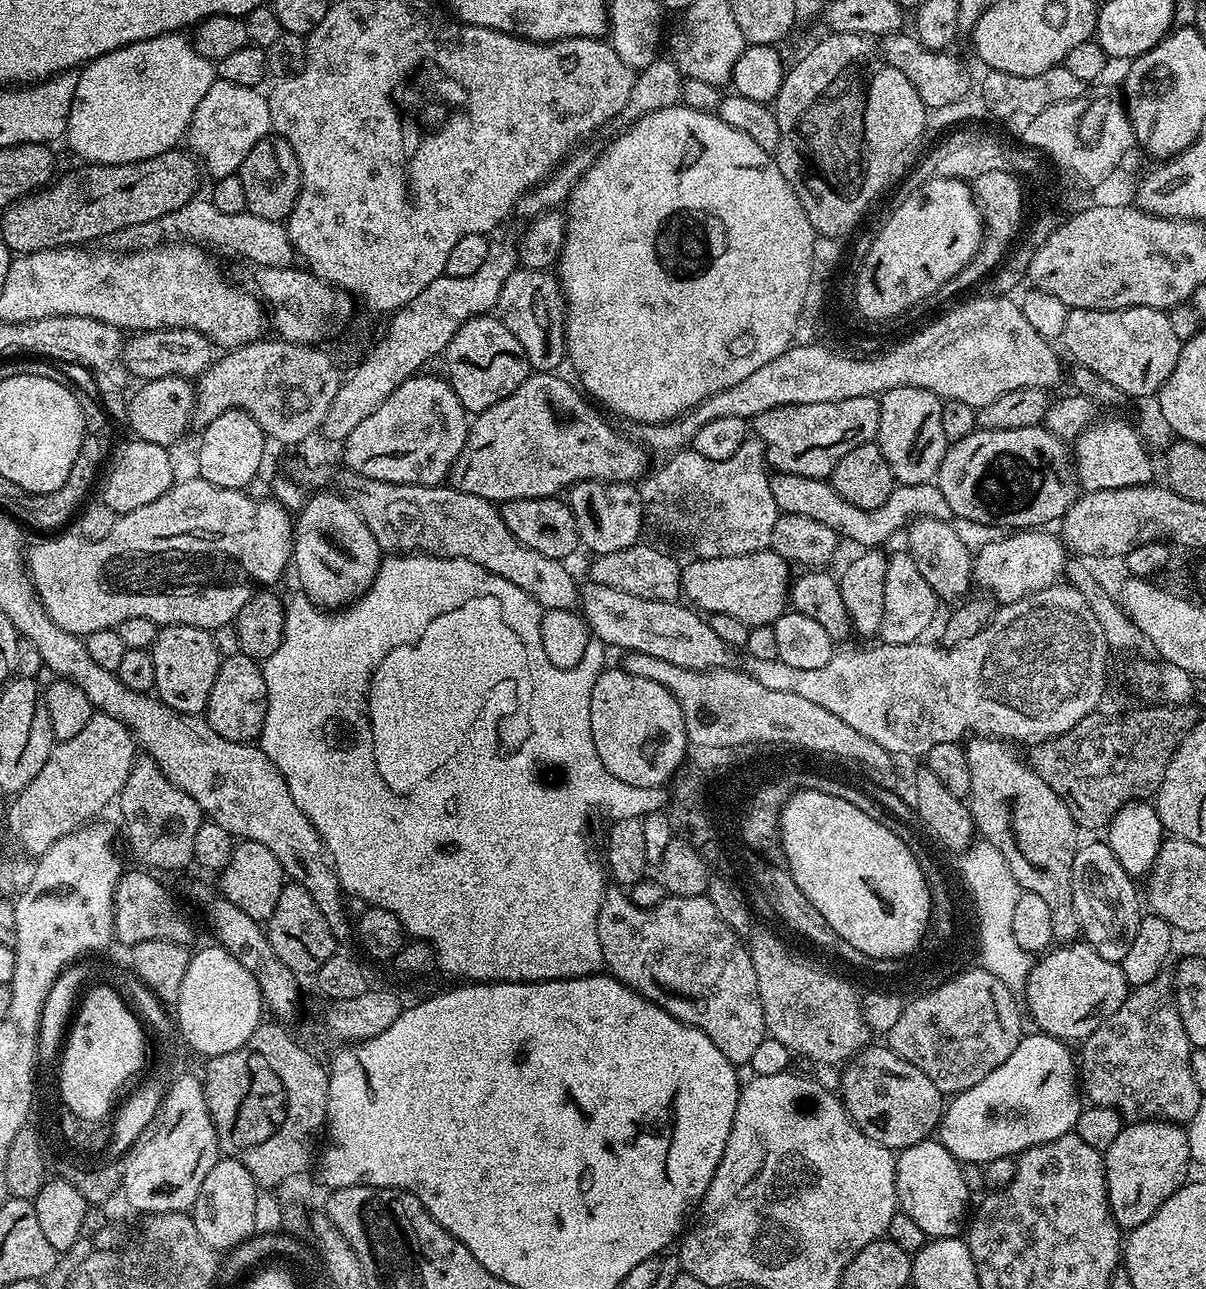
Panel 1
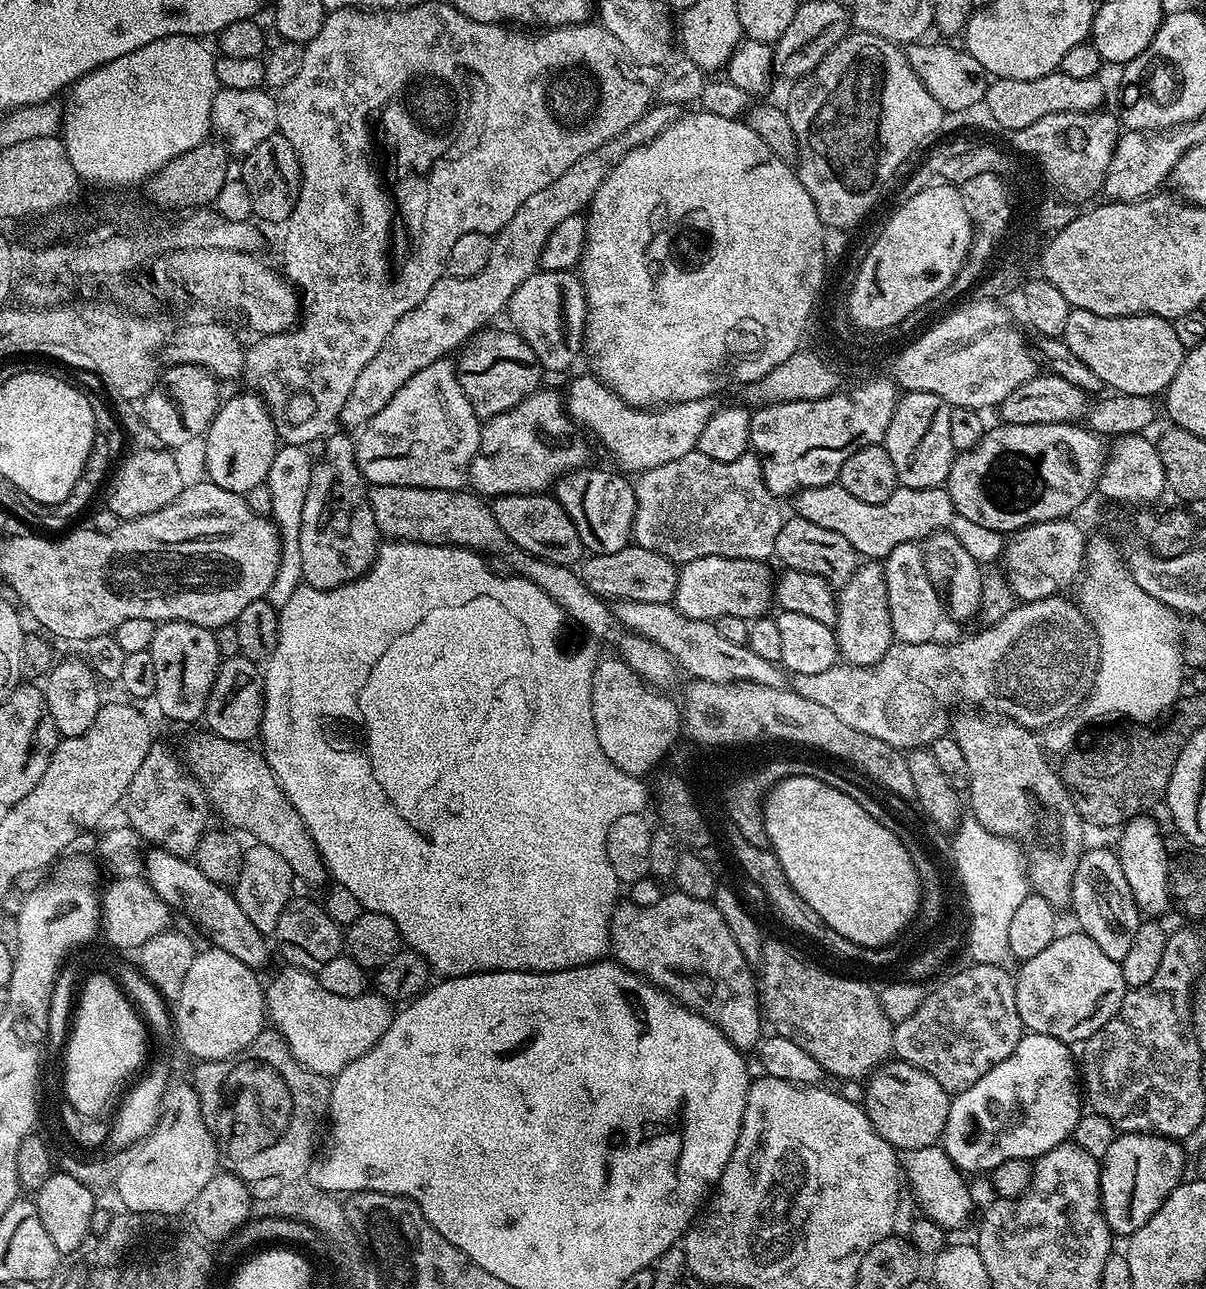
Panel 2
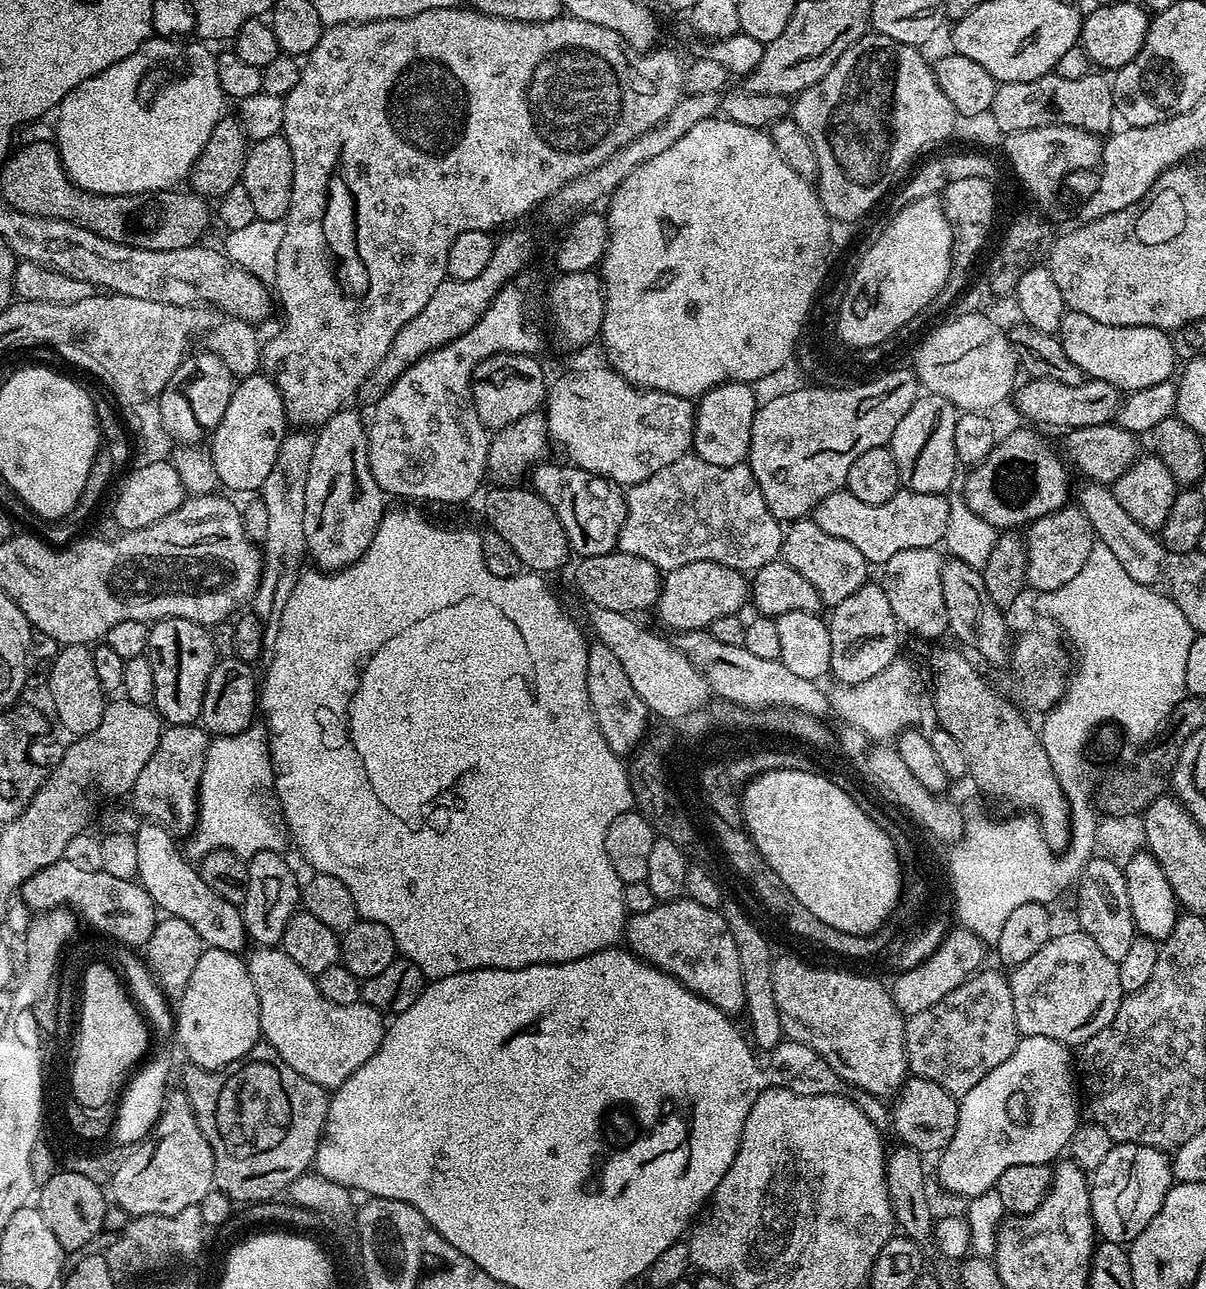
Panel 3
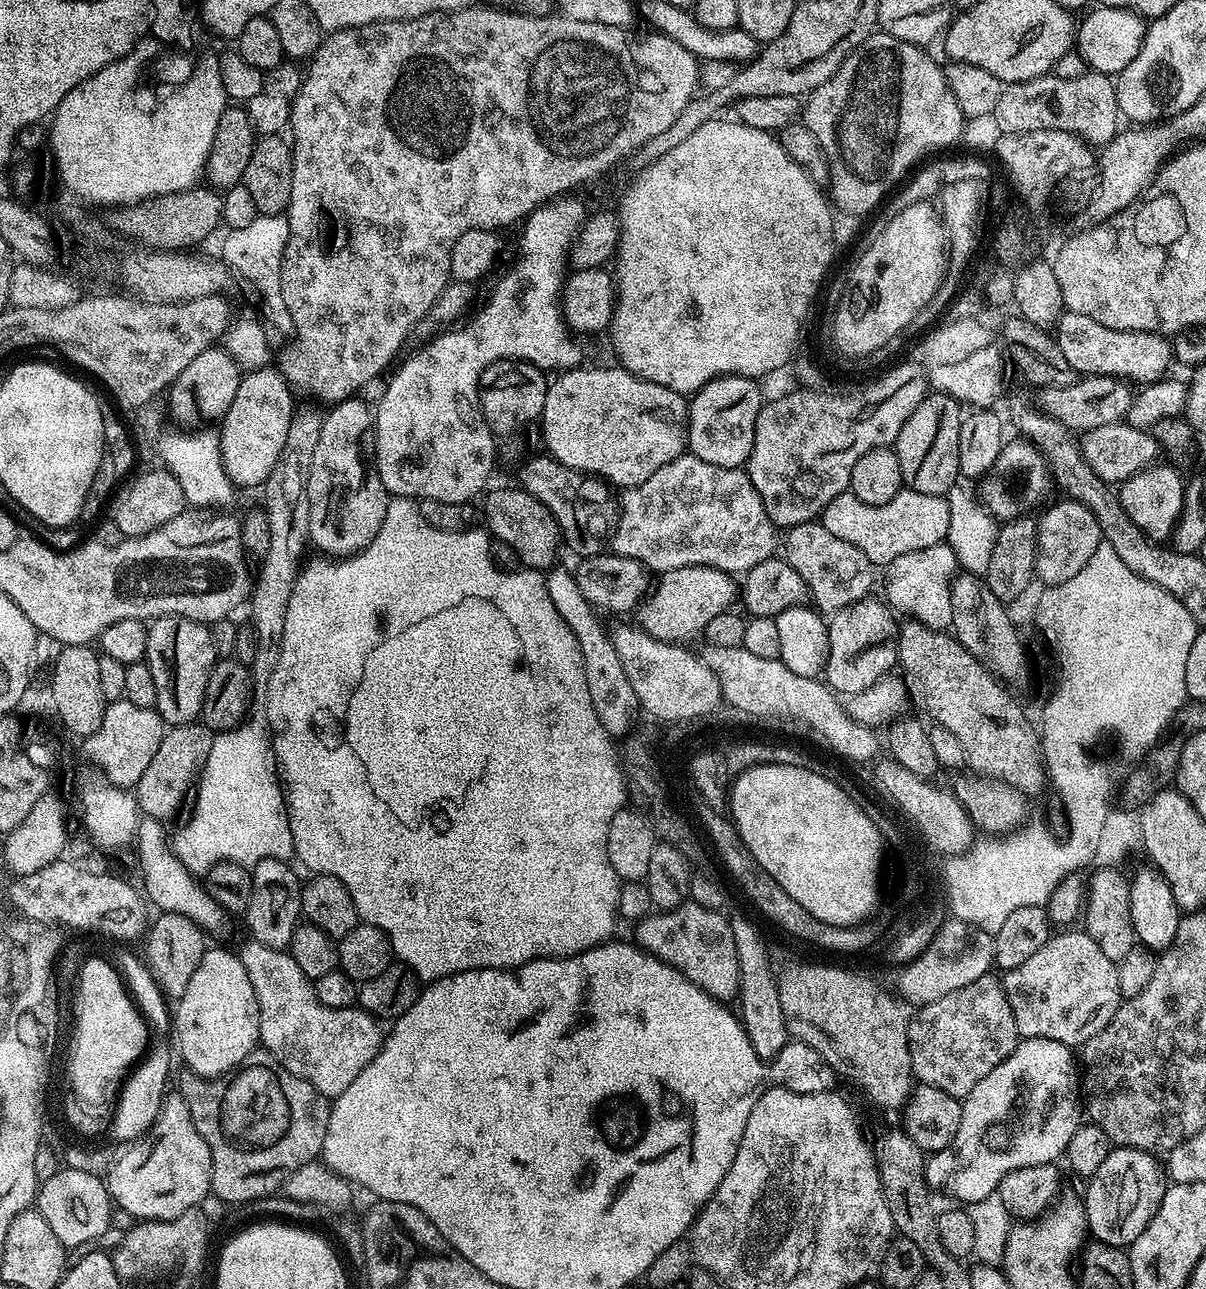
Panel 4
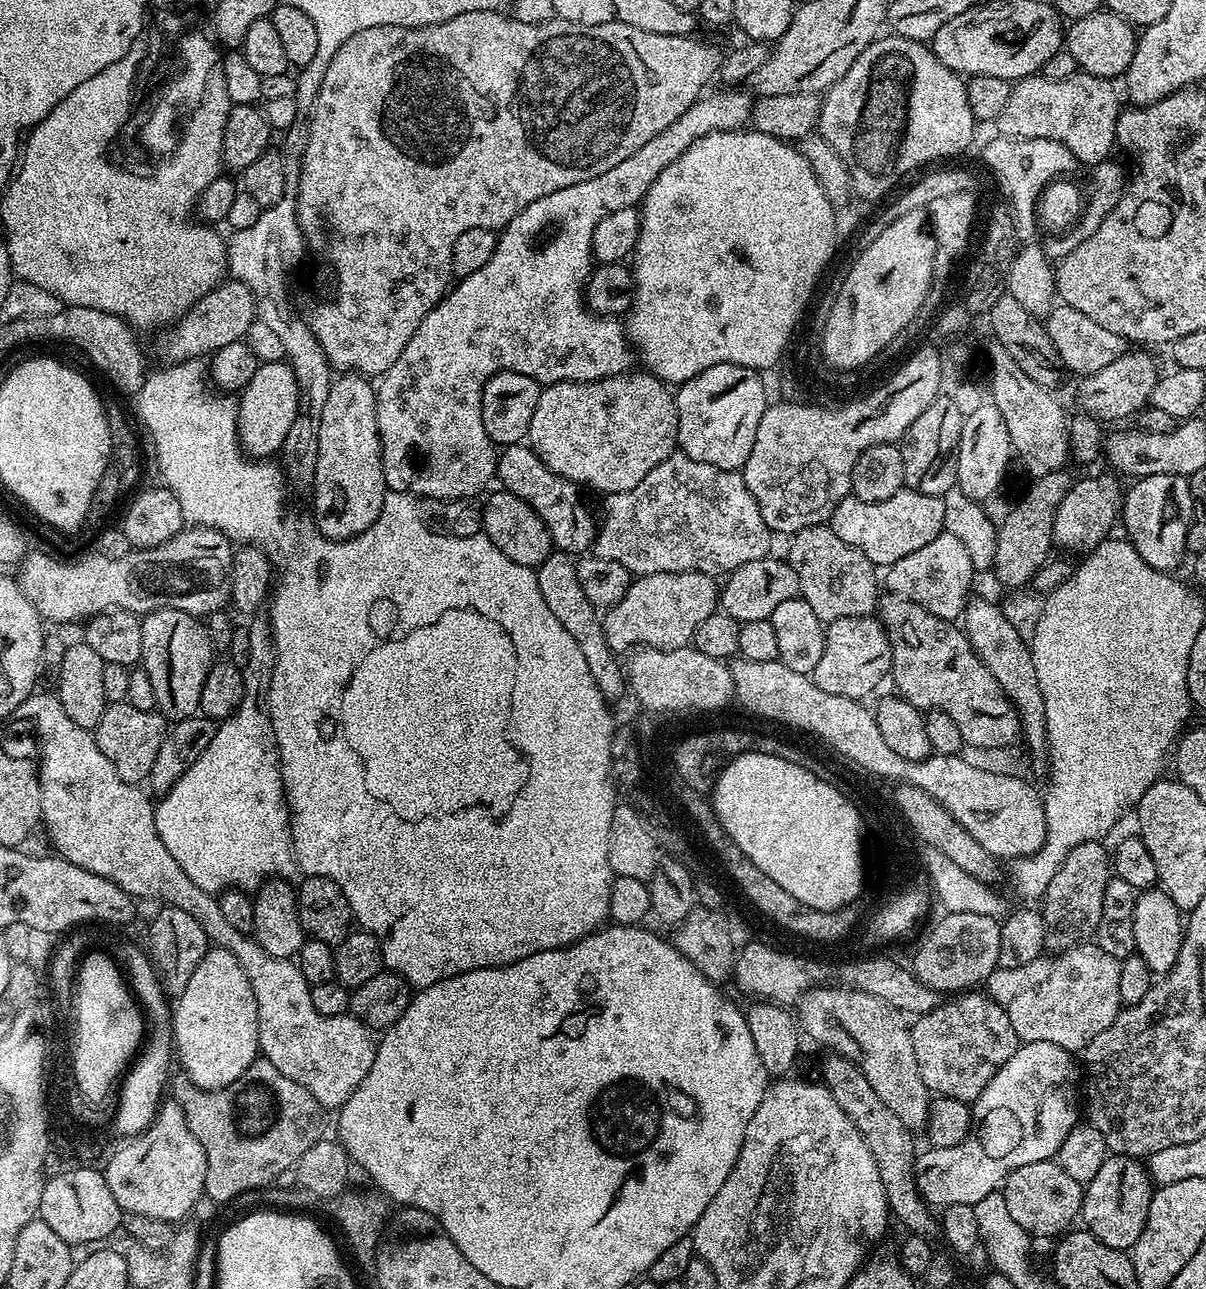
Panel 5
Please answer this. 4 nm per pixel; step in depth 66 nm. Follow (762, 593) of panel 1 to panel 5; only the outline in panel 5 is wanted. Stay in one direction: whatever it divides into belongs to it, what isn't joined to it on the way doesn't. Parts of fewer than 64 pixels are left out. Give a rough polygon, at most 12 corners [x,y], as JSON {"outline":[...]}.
{"outline":[[704,572],[636,576],[603,613],[617,654],[689,647],[717,611]]}

